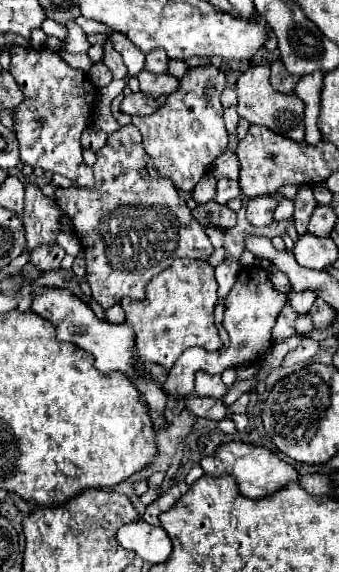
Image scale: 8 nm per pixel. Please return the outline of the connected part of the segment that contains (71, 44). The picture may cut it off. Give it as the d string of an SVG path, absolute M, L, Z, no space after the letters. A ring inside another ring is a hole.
M68 23L68 39L64 43L64 49L70 53L86 53L90 49L90 43L86 41L86 33L76 25Z

